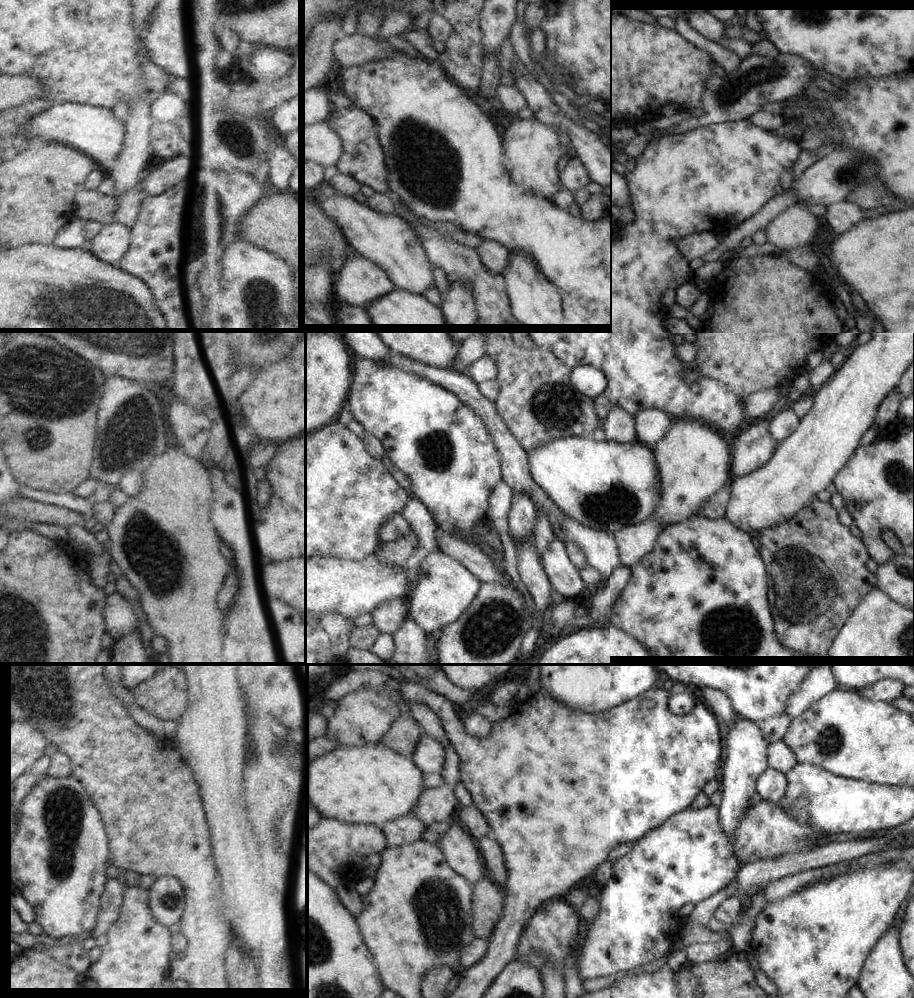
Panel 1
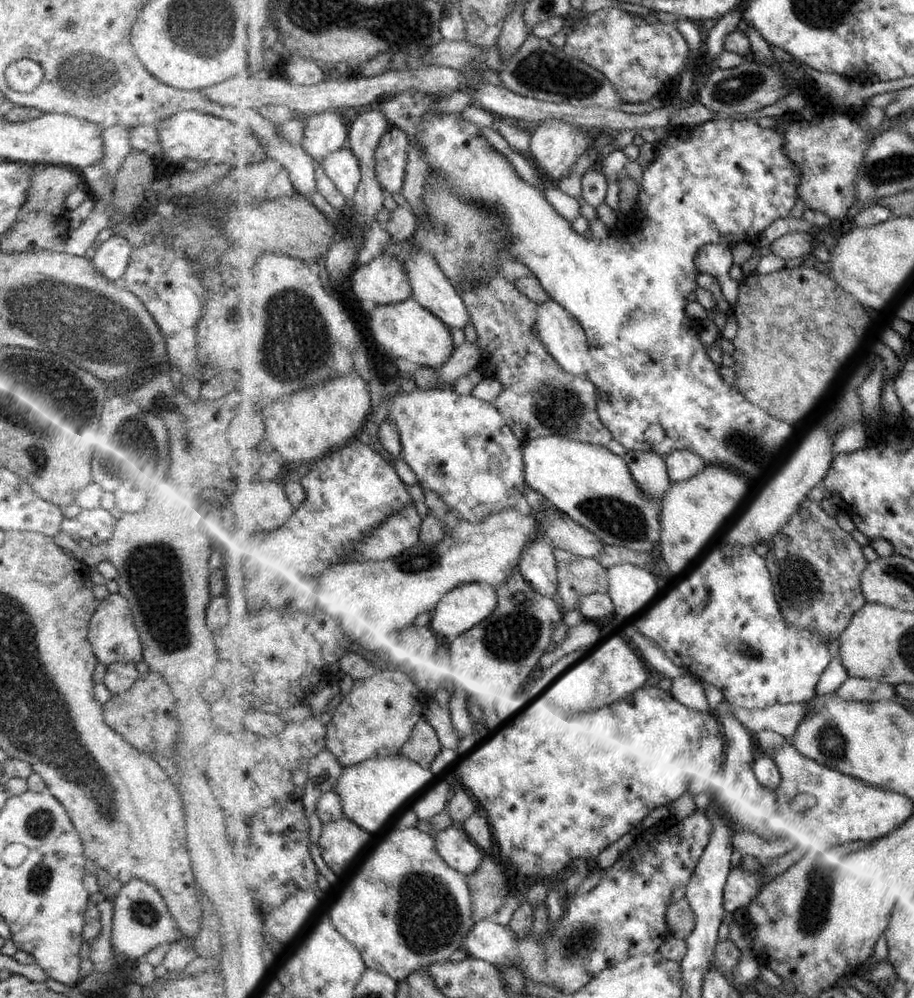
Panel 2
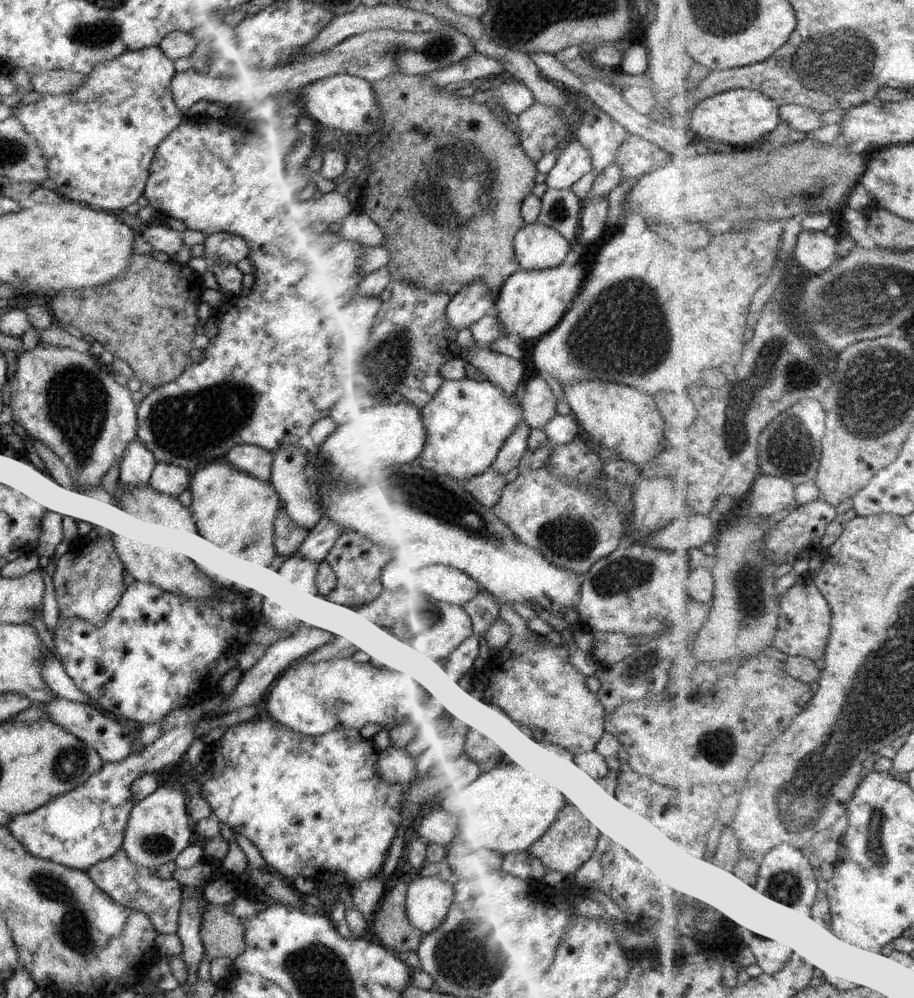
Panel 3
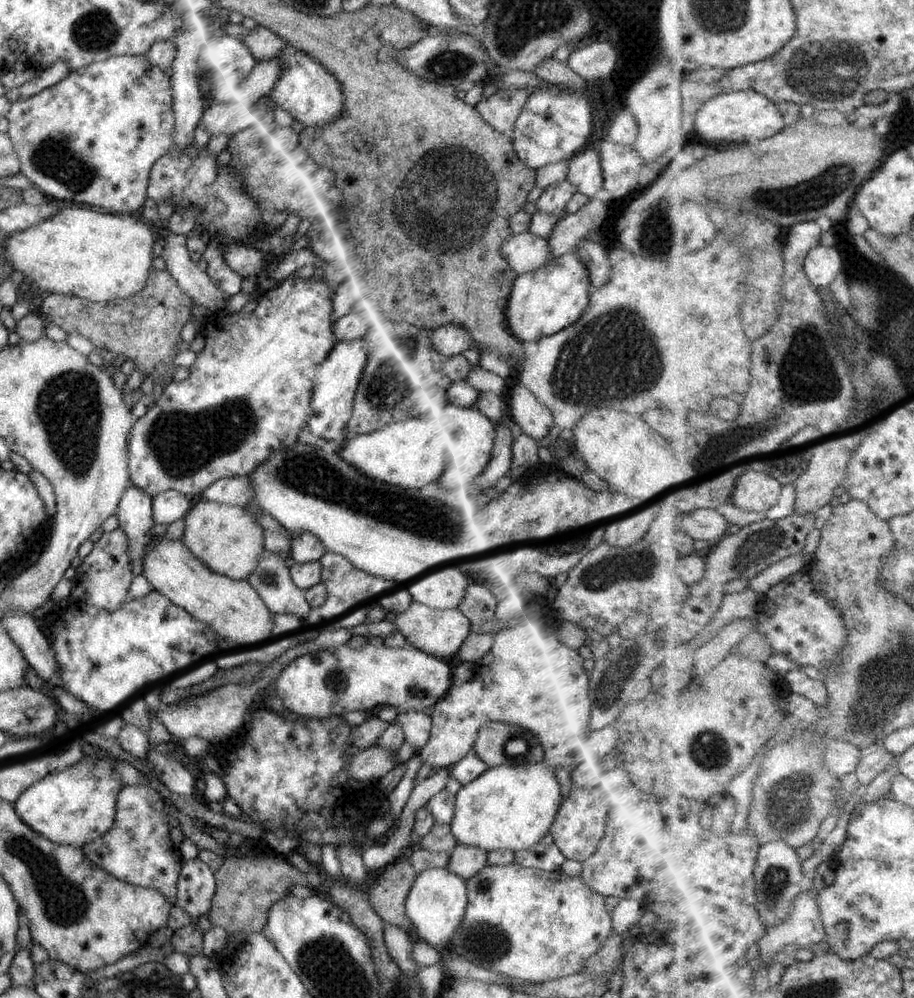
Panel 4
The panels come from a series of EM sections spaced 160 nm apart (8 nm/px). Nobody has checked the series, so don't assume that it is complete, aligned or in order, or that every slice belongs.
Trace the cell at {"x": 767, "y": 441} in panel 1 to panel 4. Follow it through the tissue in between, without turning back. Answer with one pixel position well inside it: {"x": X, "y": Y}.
{"x": 168, "y": 507}

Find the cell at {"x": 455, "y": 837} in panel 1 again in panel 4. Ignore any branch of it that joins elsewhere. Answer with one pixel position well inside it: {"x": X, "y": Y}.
{"x": 434, "y": 905}

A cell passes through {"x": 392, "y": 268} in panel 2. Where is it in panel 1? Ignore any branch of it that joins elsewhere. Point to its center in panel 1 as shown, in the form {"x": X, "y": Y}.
{"x": 359, "y": 281}

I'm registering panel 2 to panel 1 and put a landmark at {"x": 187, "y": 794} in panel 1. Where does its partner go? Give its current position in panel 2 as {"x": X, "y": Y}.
{"x": 165, "y": 809}

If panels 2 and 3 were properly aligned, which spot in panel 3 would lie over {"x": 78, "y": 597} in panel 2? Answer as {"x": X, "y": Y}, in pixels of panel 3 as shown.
{"x": 837, "y": 582}

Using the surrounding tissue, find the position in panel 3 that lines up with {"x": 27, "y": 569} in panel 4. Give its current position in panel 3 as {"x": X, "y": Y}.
{"x": 18, "y": 565}

